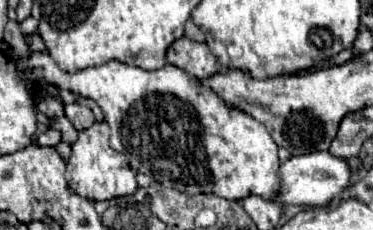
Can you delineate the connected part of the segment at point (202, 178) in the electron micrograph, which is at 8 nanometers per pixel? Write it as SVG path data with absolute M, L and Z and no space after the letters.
M31 52L27 64L27 76L35 82L57 84L59 88L73 90L81 96L89 96L103 110L105 122L109 120L111 128L111 148L127 156L129 166L137 172L151 176L155 182L175 188L183 194L215 194L225 200L245 200L247 196L259 194L263 200L275 200L281 192L281 176L279 176L279 156L277 144L271 134L259 124L255 118L245 112L231 110L215 92L199 86L199 80L187 76L181 68L173 64L165 64L159 70L143 70L135 66L127 66L123 62L107 62L103 66L85 68L83 72L63 72L49 54Z

